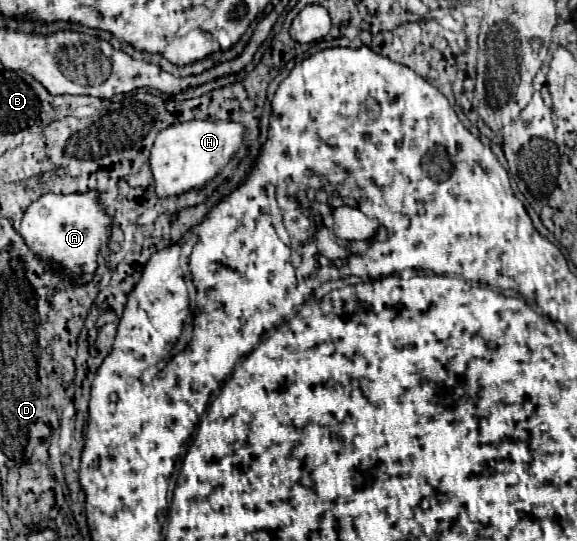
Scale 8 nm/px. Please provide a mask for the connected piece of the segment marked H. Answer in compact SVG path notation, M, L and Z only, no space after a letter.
M190 120L168 126L156 136L150 152L150 170L154 176L156 196L168 198L204 188L234 158L242 142L244 126L234 120Z

